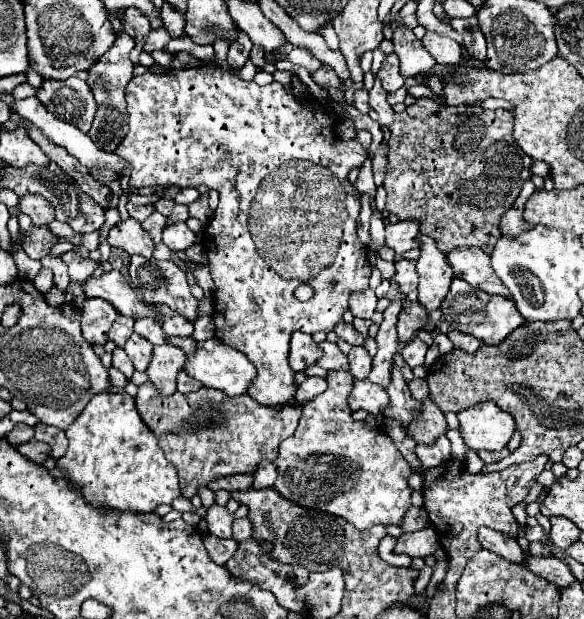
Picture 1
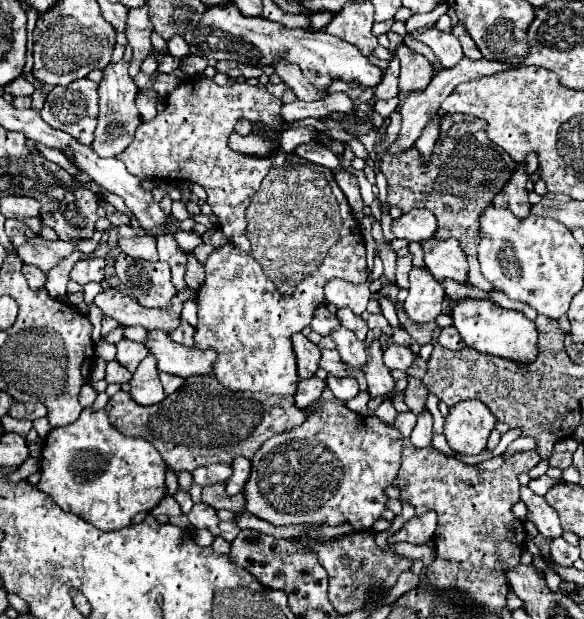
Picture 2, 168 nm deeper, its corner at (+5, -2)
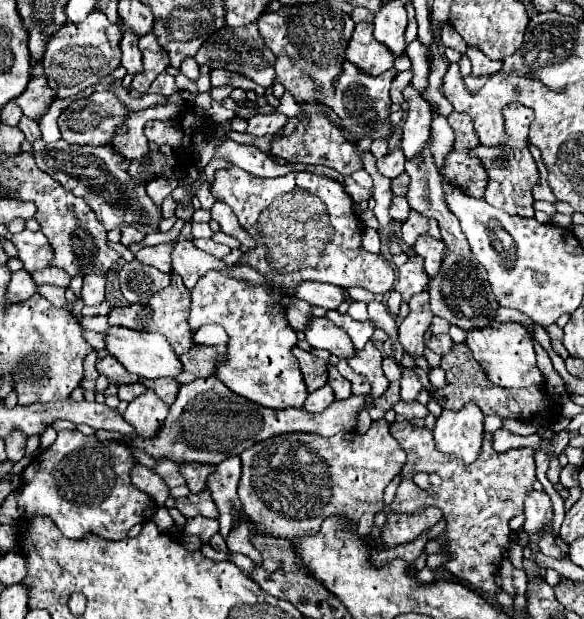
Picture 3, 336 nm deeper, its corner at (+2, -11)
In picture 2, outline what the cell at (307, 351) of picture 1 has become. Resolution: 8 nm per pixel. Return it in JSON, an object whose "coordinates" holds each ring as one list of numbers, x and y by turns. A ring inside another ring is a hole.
{"coordinates":[[302,333,292,335,292,345,294,353,298,357,298,375,300,379,310,379,318,371,318,361,320,361,320,349,310,343]]}

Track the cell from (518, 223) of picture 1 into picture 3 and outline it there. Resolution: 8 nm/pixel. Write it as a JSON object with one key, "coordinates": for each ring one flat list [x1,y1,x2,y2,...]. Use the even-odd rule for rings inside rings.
{"coordinates":[[509,104,503,110,505,116,505,126,507,126,507,134,509,134,509,144,503,148,487,148,487,146,477,146,471,154,481,158,483,168,489,174,489,184,485,188,485,200,493,206,499,208,507,214,517,214,517,216,525,216,525,218,533,218,535,210,533,210,533,196,531,196,531,188,537,184,539,172,537,172,537,164,533,162,531,154,529,154,529,146,527,146,527,132,529,132,529,124,533,120,533,112,531,108,523,106,523,104]]}

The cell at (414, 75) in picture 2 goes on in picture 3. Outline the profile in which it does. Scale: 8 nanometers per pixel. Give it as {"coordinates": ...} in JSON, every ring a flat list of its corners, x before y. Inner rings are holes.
{"coordinates":[[411,84,403,90,403,96,407,102,407,118,403,124,403,152,409,160,425,146,429,138,427,108,431,106]]}

